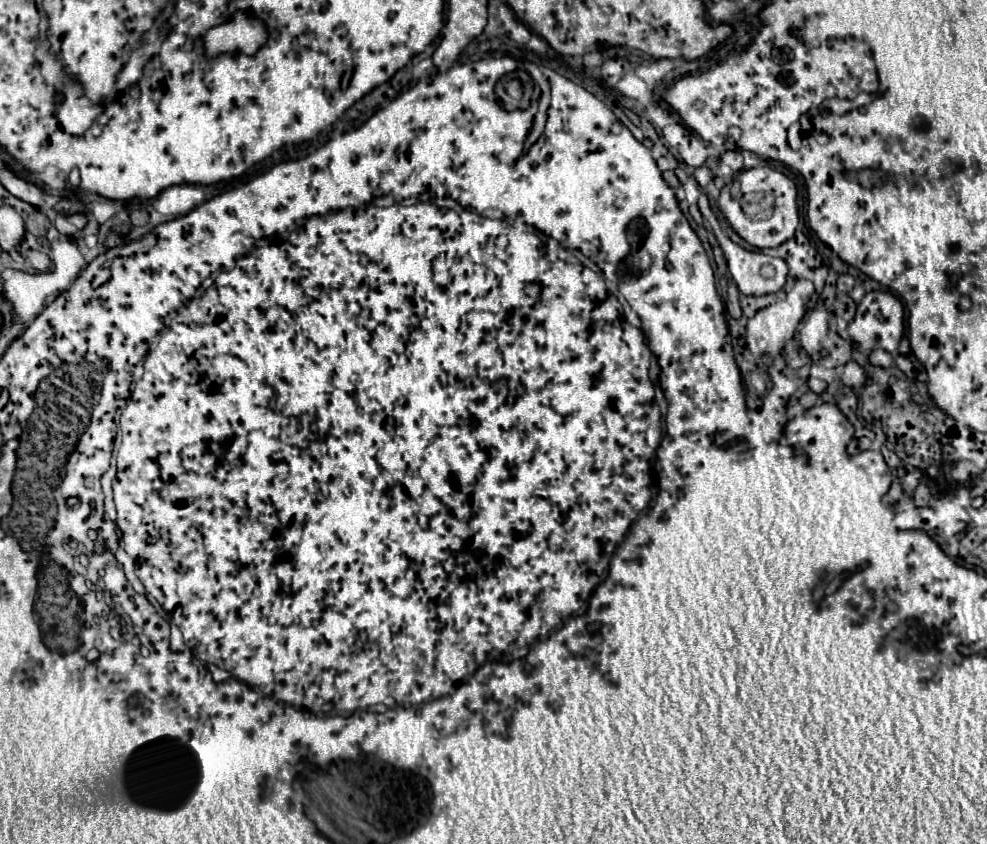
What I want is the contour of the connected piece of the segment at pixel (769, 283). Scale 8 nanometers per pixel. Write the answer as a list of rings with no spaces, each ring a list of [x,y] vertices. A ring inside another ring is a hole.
[[[705,194],[699,196],[697,206],[699,206],[699,212],[703,214],[703,218],[711,224],[711,230],[713,230],[713,234],[715,234],[717,242],[721,244],[721,250],[723,250],[723,254],[725,254],[725,258],[727,258],[727,266],[729,266],[731,278],[735,280],[735,284],[737,284],[737,288],[739,288],[741,294],[747,294],[747,296],[763,296],[763,294],[773,294],[773,292],[777,292],[777,290],[783,288],[785,278],[787,278],[787,272],[789,272],[785,260],[767,256],[767,254],[763,254],[763,252],[743,250],[741,246],[737,246],[735,242],[731,242],[731,240],[725,236],[725,232],[721,230],[717,218],[713,216],[713,212],[711,212],[711,208],[709,208],[709,200],[707,200]],[[765,268],[767,268],[767,274],[765,274]]]

